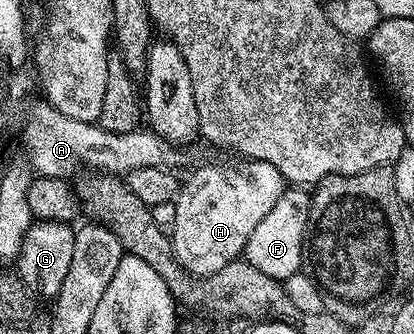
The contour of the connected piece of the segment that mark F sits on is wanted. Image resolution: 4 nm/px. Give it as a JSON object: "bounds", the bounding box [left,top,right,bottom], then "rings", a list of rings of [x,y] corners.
{"bounds":[245,186,311,281],"rings":[[[288,186],[273,209],[258,222],[253,233],[249,233],[245,262],[280,281],[293,277],[305,263],[307,226],[311,222],[311,195],[303,191],[306,190],[302,186]]]}

